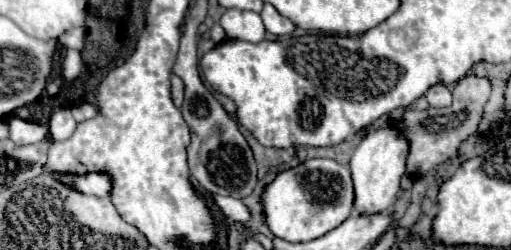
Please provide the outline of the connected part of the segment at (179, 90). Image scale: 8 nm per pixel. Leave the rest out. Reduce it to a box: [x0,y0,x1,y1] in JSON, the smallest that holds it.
[170,75,184,107]

